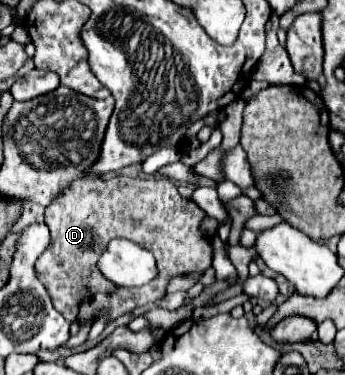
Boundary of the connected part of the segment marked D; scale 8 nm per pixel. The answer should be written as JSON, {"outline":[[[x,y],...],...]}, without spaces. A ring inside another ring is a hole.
{"outline":[[[91,176],[77,178],[45,208],[45,224],[51,232],[51,244],[35,262],[37,278],[47,288],[53,306],[69,322],[95,320],[103,312],[109,312],[111,318],[115,320],[117,316],[127,314],[139,306],[151,306],[157,300],[161,300],[165,296],[169,278],[177,274],[203,274],[211,266],[213,240],[205,230],[201,230],[201,222],[205,220],[205,216],[207,214],[195,202],[179,196],[175,184],[169,178],[151,178],[151,180],[139,180],[139,178],[127,178],[127,176],[115,176],[113,180],[91,178]],[[113,238],[127,238],[151,250],[159,266],[159,278],[155,278],[153,282],[137,290],[109,286],[109,282],[105,282],[105,278],[97,274],[97,258],[101,250],[105,250],[107,242]]]}

